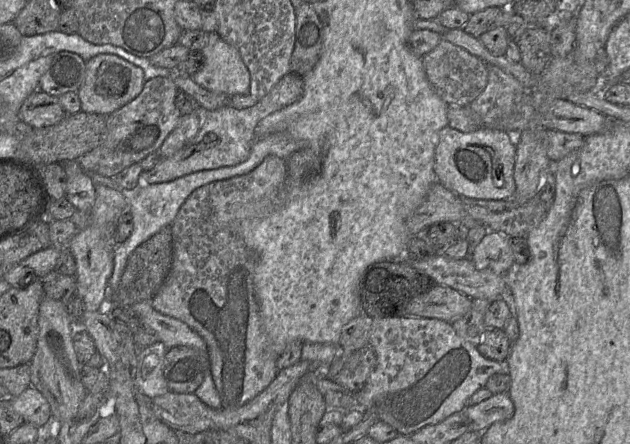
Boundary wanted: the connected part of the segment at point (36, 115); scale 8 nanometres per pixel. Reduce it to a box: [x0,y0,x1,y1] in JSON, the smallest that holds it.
[18,90,67,128]

